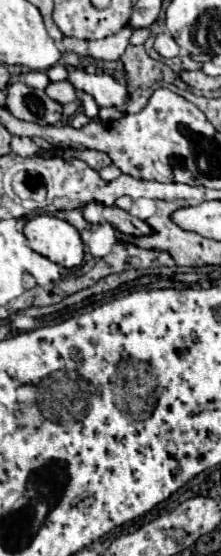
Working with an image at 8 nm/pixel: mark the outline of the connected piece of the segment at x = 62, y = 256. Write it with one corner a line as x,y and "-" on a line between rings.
36,215
24,225
24,235
32,251
62,267
78,267
82,263
84,243
68,221
52,215

